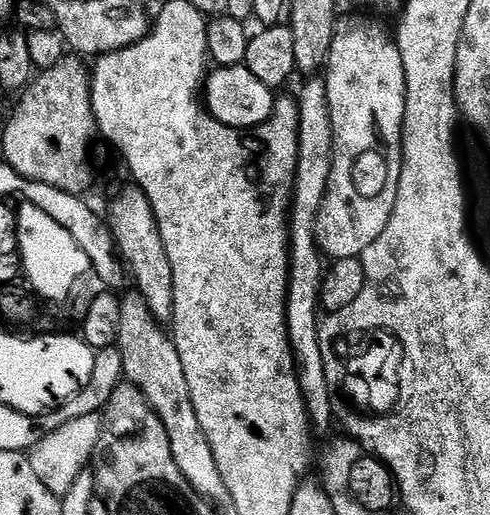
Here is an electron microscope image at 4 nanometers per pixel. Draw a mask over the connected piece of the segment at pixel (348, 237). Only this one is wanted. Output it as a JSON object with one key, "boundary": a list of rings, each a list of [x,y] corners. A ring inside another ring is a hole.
{"boundary":[[[337,17],[336,30],[326,61],[326,85],[328,87],[328,111],[332,117],[332,171],[328,177],[328,191],[320,214],[316,218],[316,245],[329,259],[360,258],[363,251],[377,240],[386,228],[394,210],[395,192],[398,190],[400,166],[404,162],[404,117],[406,116],[406,82],[400,49],[396,47],[393,35],[388,34],[376,22],[368,18]],[[376,142],[384,146],[384,159],[376,174],[380,177],[380,191],[377,194],[363,194],[356,187],[356,161],[363,154],[375,148]]]}

